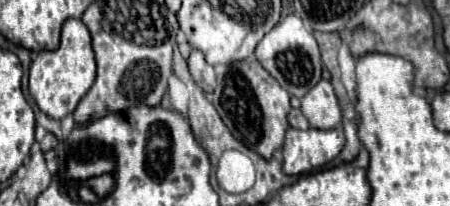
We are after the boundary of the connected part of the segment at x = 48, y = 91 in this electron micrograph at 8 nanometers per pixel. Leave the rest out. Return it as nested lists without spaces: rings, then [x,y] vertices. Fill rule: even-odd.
[[[67,19],[61,31],[61,45],[55,51],[39,51],[29,71],[29,93],[37,107],[51,119],[63,119],[71,115],[79,99],[91,89],[95,81],[95,53],[91,47],[91,35],[81,19]]]

